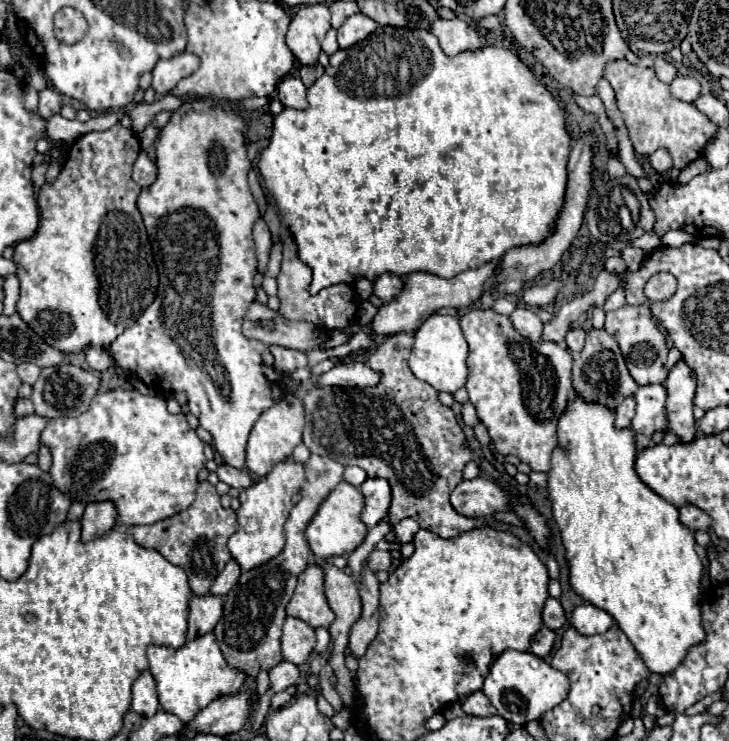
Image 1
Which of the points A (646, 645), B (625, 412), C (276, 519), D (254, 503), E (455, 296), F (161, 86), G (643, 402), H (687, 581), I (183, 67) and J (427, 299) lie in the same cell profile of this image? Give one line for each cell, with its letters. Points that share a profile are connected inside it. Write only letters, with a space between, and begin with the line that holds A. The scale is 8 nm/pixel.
A H
B
C D
E J
F I
G

